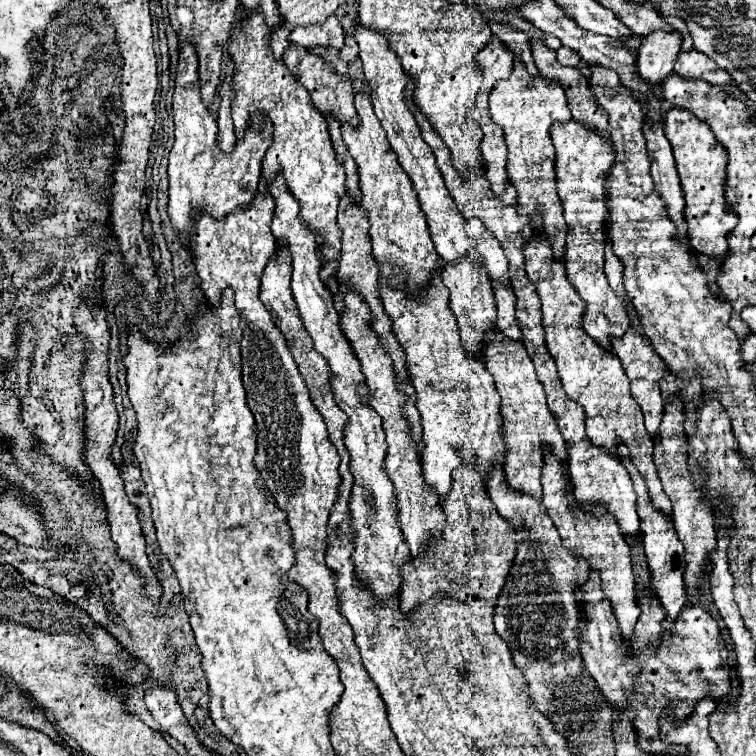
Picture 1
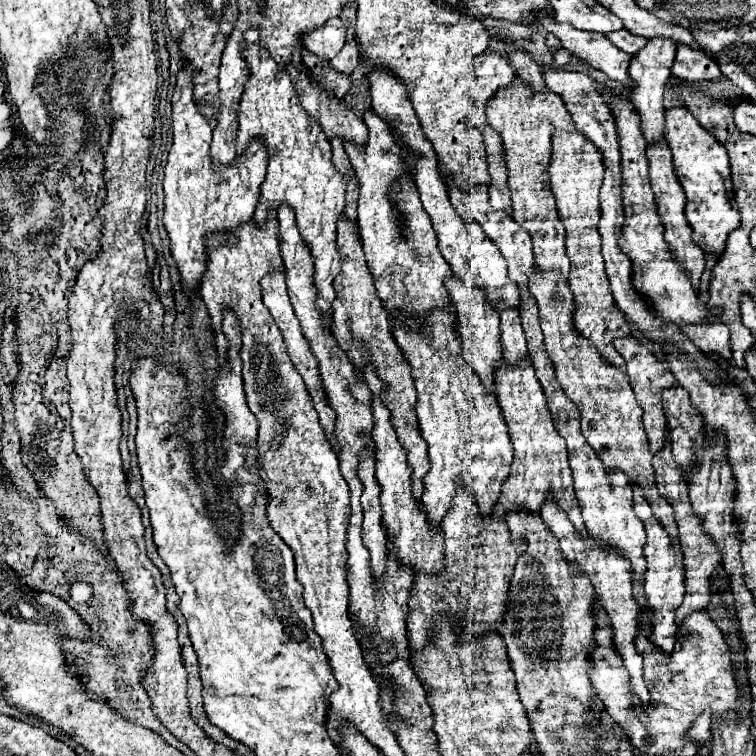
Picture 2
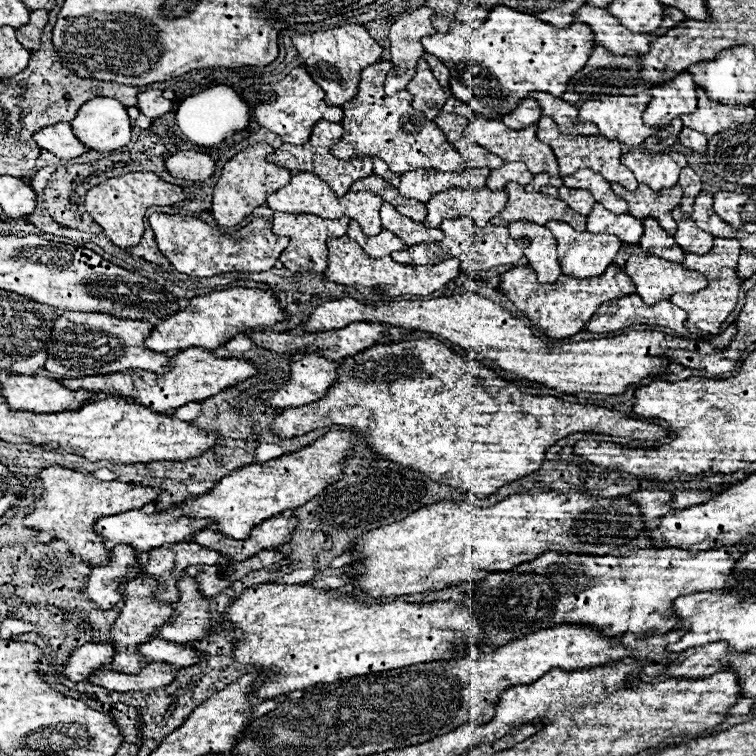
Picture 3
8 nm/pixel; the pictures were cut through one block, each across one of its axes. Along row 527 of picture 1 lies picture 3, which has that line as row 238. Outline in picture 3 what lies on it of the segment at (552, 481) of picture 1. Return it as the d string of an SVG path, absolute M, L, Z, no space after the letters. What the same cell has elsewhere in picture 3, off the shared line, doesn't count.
M558 220L546 224L546 228L558 240L558 260L566 276L600 276L620 250L620 240L616 240L616 236L588 236L588 232L576 232L570 224L560 224Z

